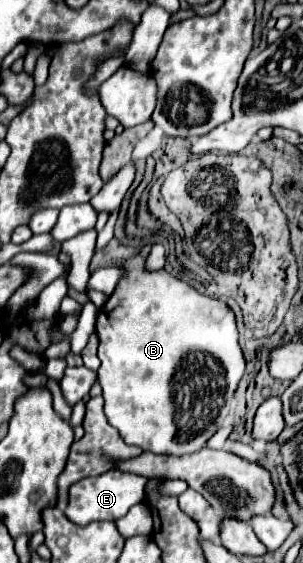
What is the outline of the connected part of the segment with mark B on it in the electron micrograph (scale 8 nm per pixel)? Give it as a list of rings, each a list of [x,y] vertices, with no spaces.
[[[145,244],[131,258],[127,258],[121,264],[125,274],[117,282],[113,294],[109,296],[109,300],[103,304],[103,308],[97,314],[99,360],[101,360],[101,366],[97,370],[99,372],[99,384],[103,388],[103,398],[105,398],[105,416],[107,416],[109,424],[119,430],[121,438],[127,444],[135,444],[135,446],[139,446],[139,448],[143,448],[147,452],[153,452],[153,454],[185,456],[185,454],[201,450],[205,446],[205,442],[217,432],[219,424],[225,420],[225,416],[229,412],[229,406],[231,406],[233,392],[235,392],[235,388],[237,388],[237,384],[239,384],[239,380],[241,380],[241,376],[245,372],[245,358],[243,358],[243,350],[241,350],[241,346],[237,342],[237,326],[235,326],[233,310],[225,302],[197,292],[193,286],[189,286],[187,282],[171,276],[167,270],[153,270],[153,272],[145,270],[145,258],[147,258],[149,252],[151,252],[151,244]]]

